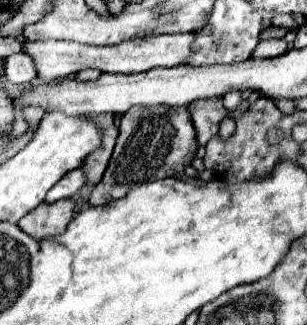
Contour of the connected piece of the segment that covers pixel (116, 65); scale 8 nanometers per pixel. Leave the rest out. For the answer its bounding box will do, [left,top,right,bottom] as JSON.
[22,33,194,81]

